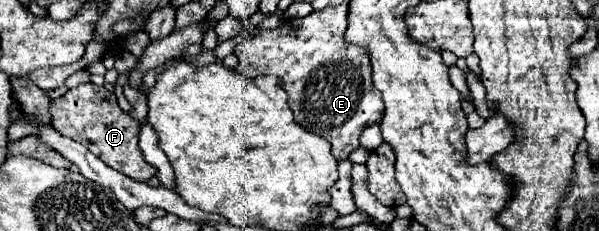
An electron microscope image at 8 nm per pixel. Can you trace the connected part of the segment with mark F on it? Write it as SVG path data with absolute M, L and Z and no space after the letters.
M84 83L76 89L70 89L62 97L52 101L52 125L64 135L78 143L82 143L88 151L92 151L96 157L100 157L106 165L112 169L136 179L136 181L148 181L156 175L156 167L146 163L140 147L138 147L138 131L140 121L124 113L118 103L116 95L108 91L106 87L98 87L94 83Z

